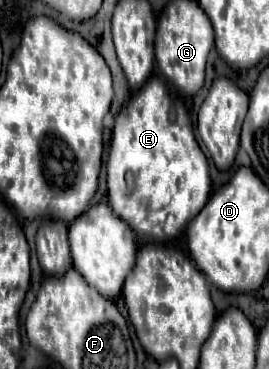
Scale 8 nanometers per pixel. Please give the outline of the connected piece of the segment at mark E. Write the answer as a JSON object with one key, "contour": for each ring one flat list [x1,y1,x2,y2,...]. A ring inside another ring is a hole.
{"contour":[[151,78,115,118,107,160,107,200,111,210,141,238,165,244,185,232,187,224,207,204,209,190,211,182,207,158,195,140,191,118,183,102,161,78]]}

